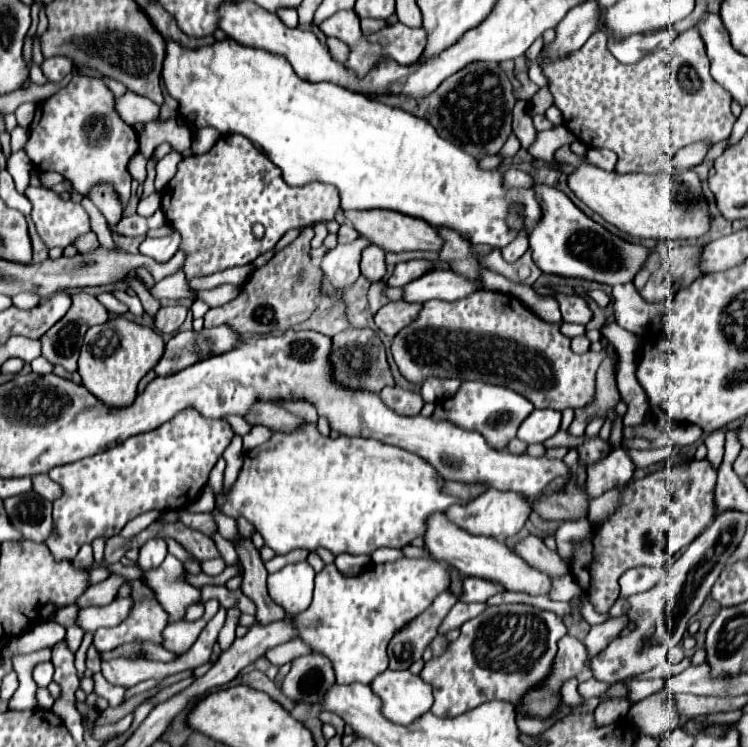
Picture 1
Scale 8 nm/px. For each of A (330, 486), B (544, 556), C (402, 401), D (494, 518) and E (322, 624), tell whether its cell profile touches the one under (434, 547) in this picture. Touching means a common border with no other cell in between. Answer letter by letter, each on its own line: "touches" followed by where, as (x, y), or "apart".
A: touches (426, 520)
B: touches (531, 565)
C: apart
D: touches (468, 531)
E: touches (439, 559)

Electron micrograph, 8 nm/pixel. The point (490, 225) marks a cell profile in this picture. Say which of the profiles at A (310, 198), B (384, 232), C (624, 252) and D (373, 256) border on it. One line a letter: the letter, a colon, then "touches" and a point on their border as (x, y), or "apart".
A: touches (280, 168)
B: touches (394, 211)
C: touches (540, 205)
D: apart

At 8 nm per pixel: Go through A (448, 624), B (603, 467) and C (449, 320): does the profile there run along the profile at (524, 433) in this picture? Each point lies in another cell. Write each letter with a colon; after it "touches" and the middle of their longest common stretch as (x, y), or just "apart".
A: apart
B: apart
C: touches (548, 408)

